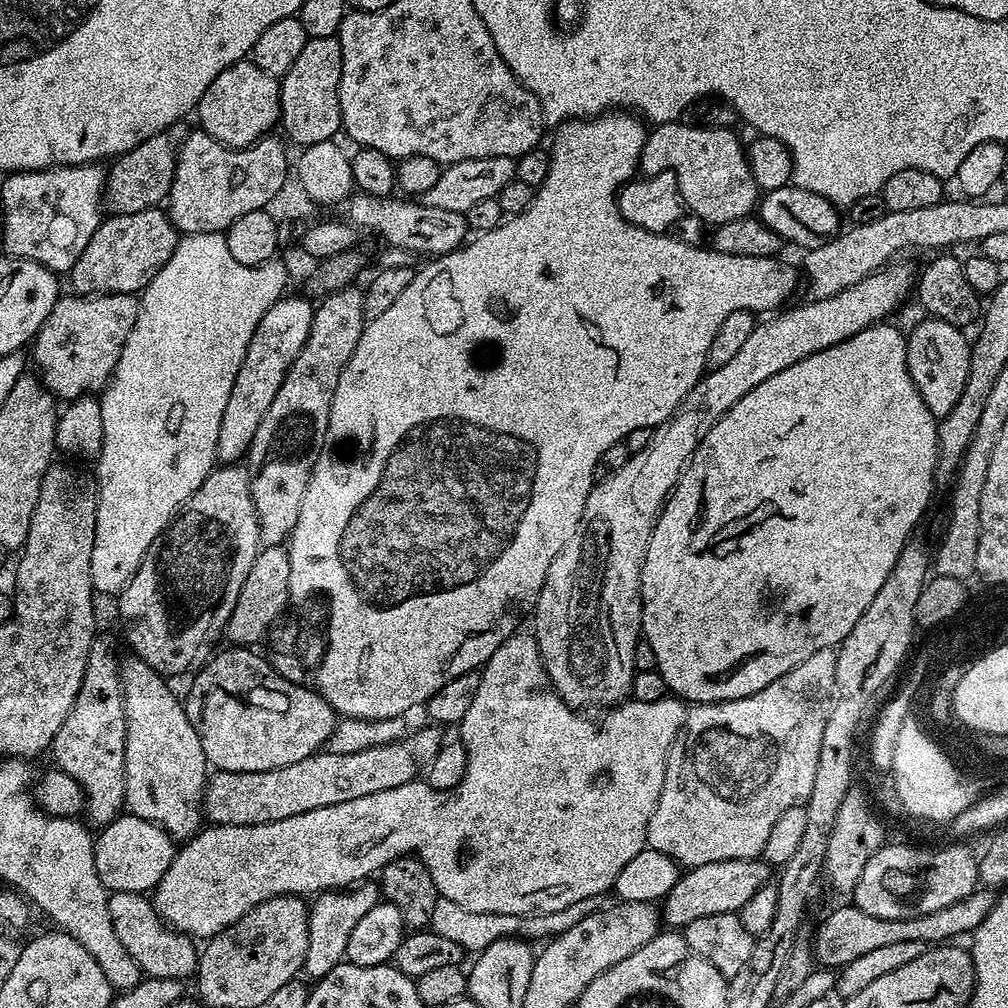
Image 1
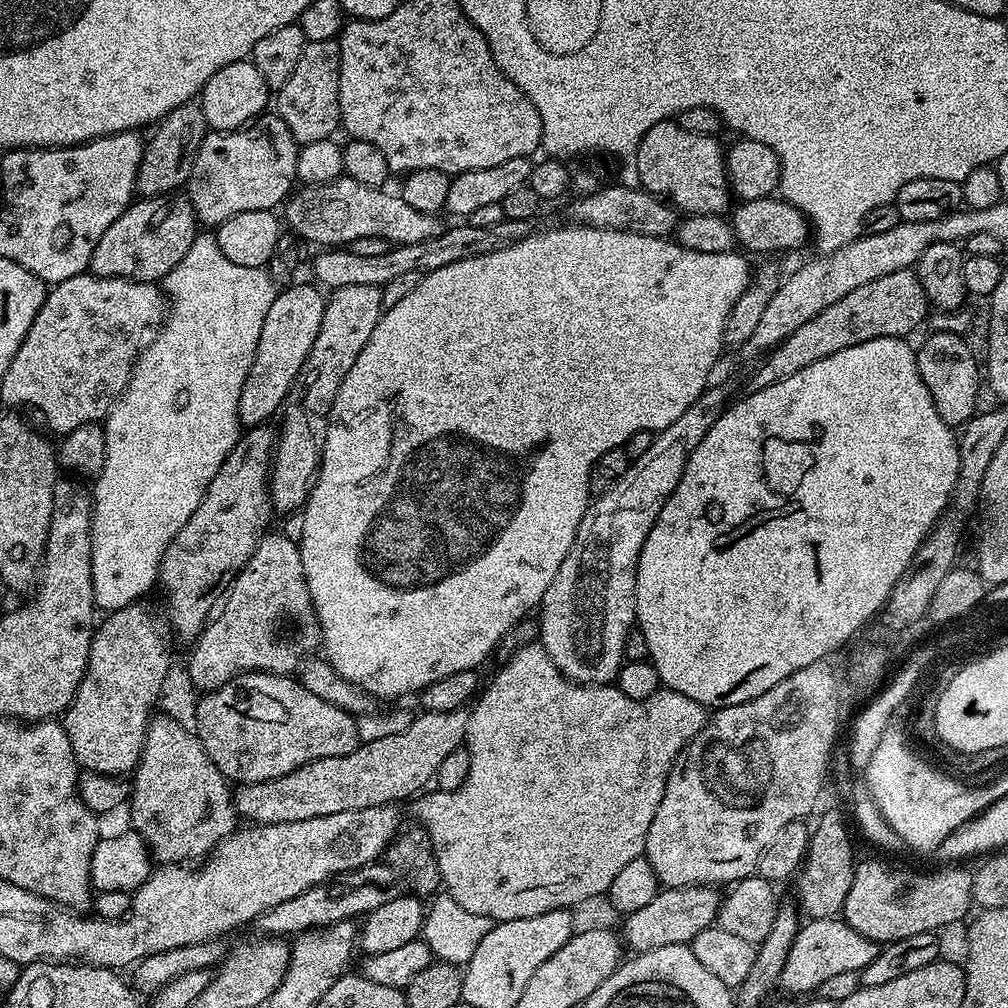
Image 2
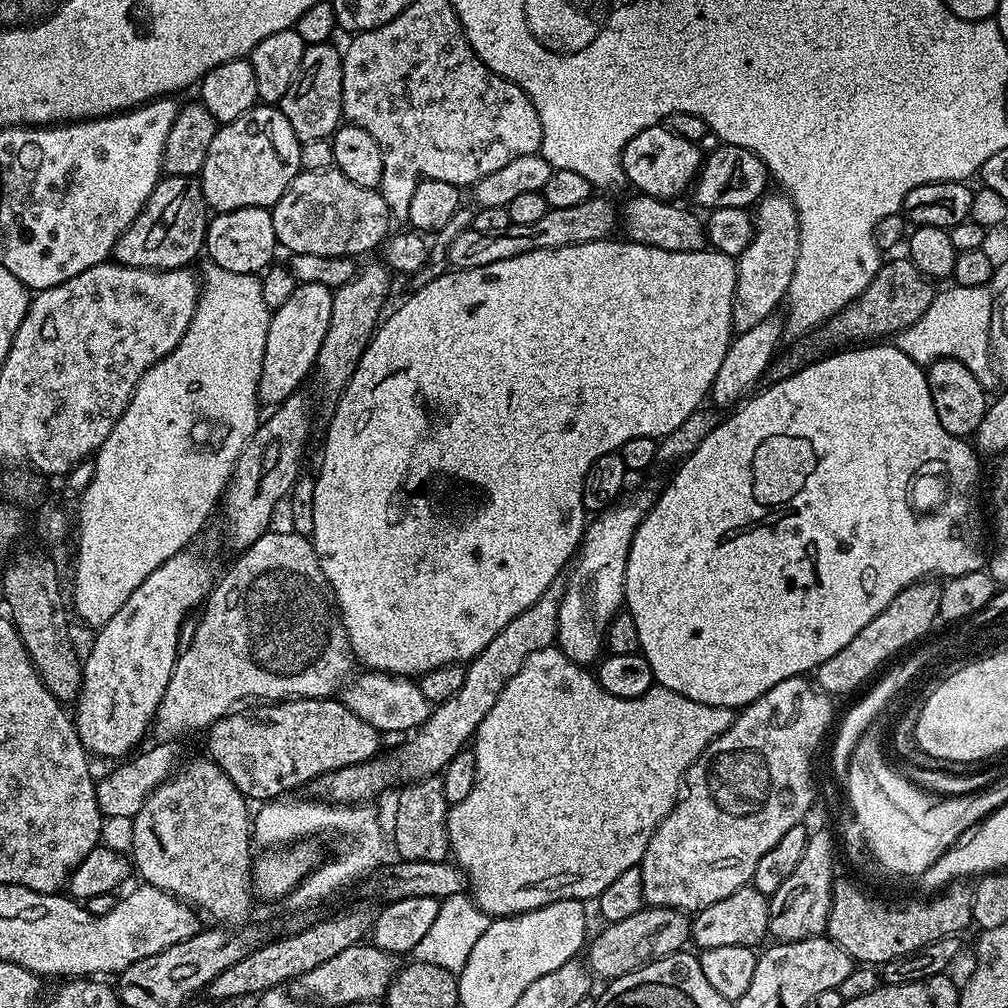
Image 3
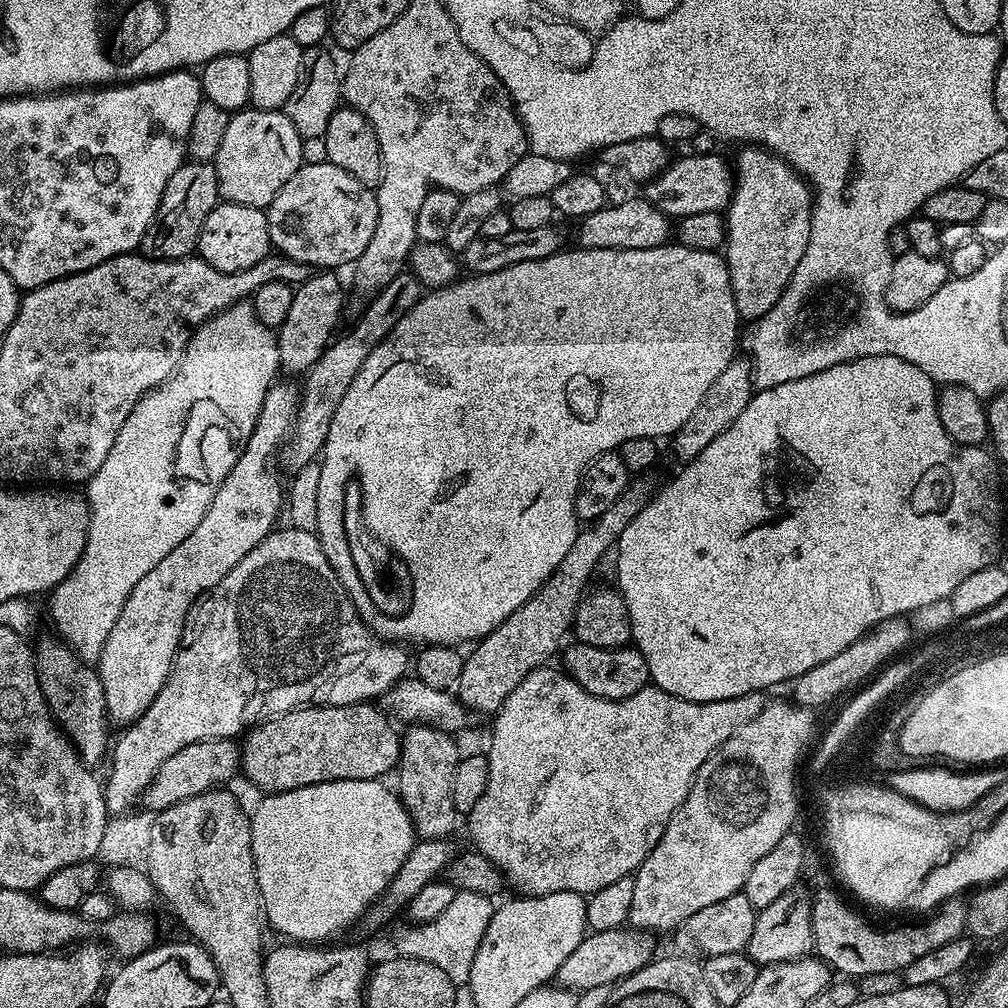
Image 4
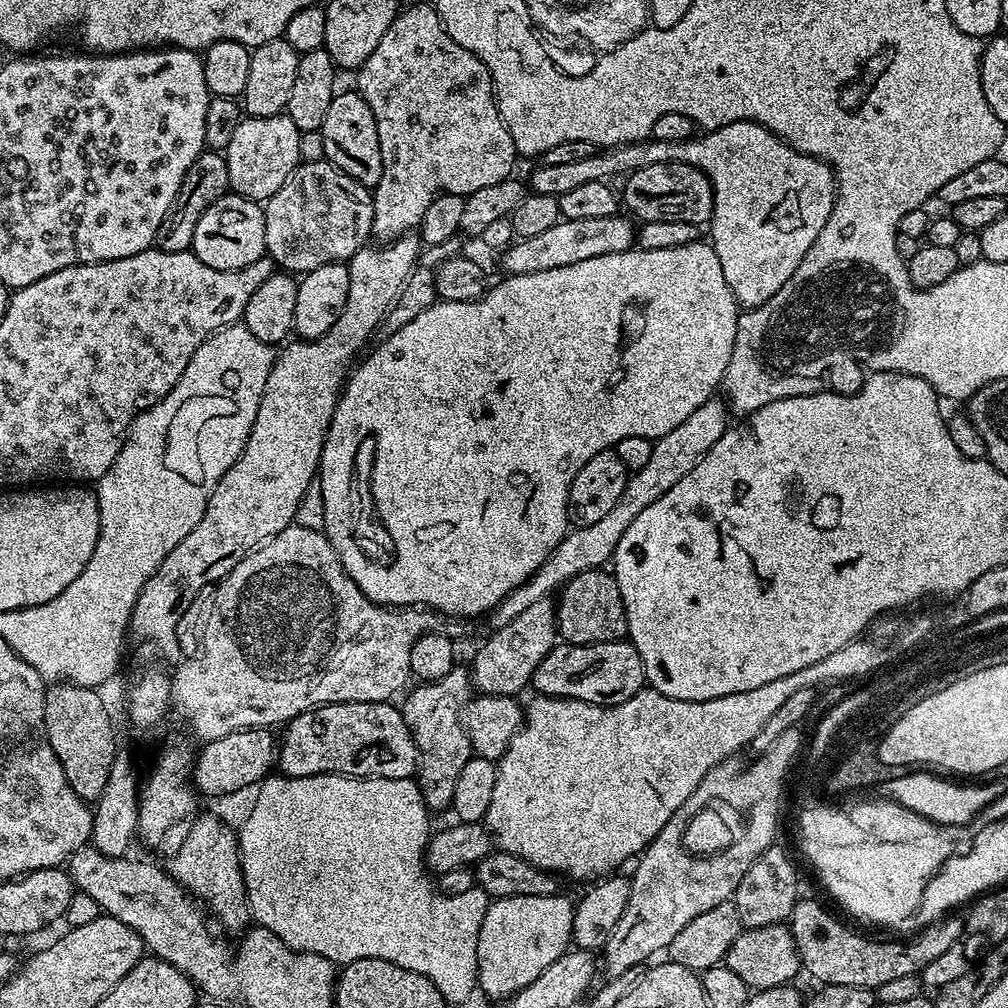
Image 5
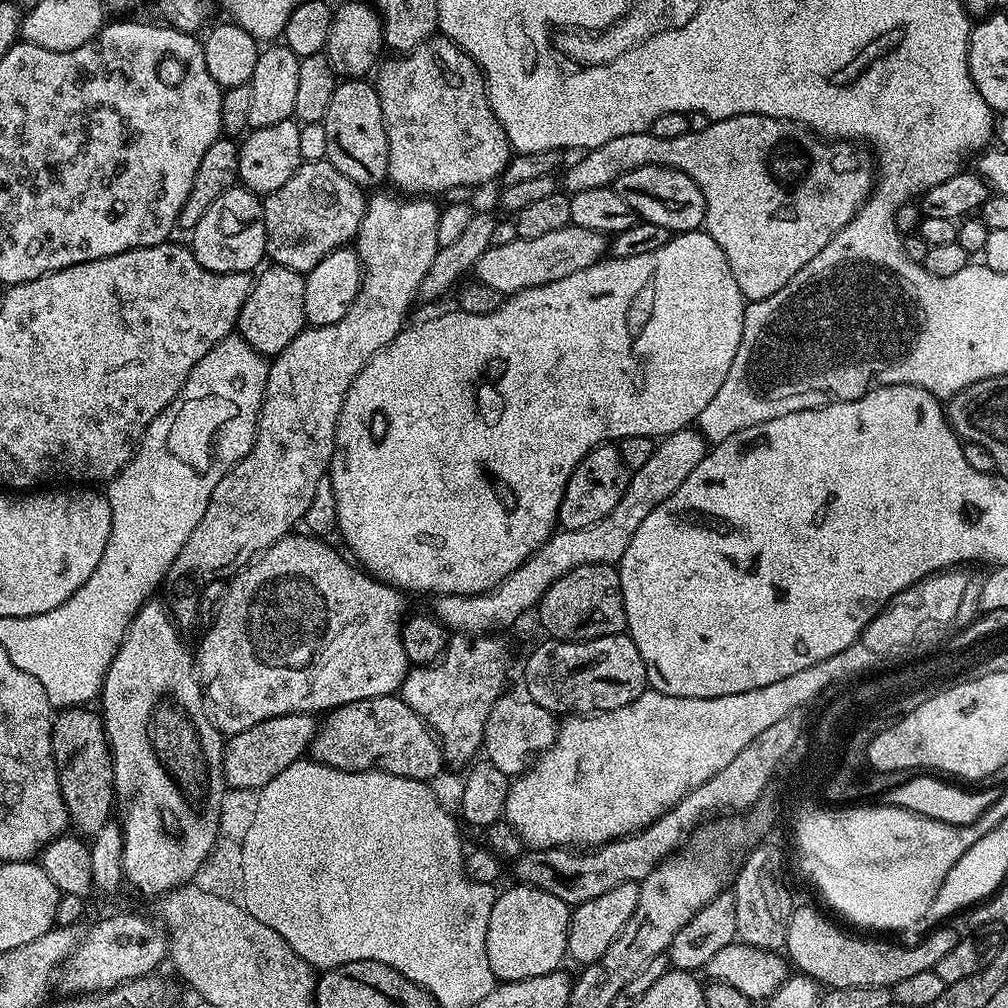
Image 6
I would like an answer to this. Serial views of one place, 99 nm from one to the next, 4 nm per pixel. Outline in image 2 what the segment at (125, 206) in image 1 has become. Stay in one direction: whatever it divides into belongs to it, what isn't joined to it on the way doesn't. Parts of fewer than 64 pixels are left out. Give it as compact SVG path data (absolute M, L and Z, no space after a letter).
M189 102L182 106L174 106L174 110L170 110L170 114L162 117L151 129L152 137L147 137L142 162L136 175L137 193L141 197L165 196L168 192L183 189L190 178L194 158L209 131L206 114L202 114L199 103Z

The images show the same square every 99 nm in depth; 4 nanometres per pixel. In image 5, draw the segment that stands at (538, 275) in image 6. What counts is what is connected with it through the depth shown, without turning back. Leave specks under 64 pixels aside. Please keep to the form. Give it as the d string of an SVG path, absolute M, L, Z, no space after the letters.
M624 214L606 218L561 218L543 234L525 240L517 239L503 249L503 271L509 276L534 274L538 270L554 270L554 266L574 266L574 262L586 262L586 258L602 258L602 254L627 252L637 243L637 229L631 223L633 221Z

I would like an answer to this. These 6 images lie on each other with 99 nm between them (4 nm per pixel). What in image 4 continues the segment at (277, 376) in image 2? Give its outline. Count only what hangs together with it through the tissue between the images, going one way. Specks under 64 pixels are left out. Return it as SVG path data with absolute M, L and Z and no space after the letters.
M320 270L309 275L305 284L294 291L294 302L290 302L290 310L286 313L286 322L276 332L280 367L286 373L305 373L318 362L318 358L328 349L337 331L336 323L340 320L340 311L344 308L344 288L335 271Z

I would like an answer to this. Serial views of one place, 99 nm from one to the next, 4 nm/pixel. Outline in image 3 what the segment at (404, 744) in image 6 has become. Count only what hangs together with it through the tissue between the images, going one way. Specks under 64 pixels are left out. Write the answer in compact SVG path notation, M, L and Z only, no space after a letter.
M336 698L319 700L282 700L267 706L256 706L253 712L233 710L222 717L217 724L207 729L207 755L238 786L240 793L252 802L267 802L292 794L295 788L311 785L322 774L342 770L346 766L361 764L371 760L381 751L381 733L370 722L362 722L358 714L346 710L346 706Z

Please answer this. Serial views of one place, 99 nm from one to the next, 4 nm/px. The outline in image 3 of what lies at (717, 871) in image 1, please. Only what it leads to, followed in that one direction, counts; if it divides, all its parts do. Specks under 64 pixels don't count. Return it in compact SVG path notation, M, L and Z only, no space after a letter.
M645 906L638 914L630 914L630 918L622 918L622 922L605 923L600 933L591 937L586 948L586 963L593 977L611 982L619 976L644 968L655 960L667 960L675 957L690 940L690 920L677 908L654 908Z

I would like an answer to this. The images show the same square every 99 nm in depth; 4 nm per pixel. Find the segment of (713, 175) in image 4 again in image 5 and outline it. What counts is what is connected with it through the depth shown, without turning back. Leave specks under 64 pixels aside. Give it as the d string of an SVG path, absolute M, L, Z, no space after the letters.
M677 160L644 164L638 170L629 172L623 184L623 207L629 208L627 211L637 221L688 222L699 226L707 225L711 221L714 190L708 176L700 168L679 164Z

